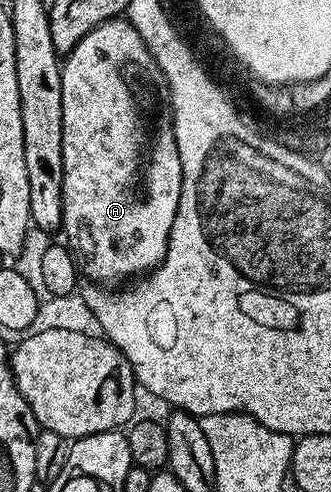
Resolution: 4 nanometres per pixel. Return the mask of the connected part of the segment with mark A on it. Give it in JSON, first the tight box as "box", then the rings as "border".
{"box":[60,17,182,284],"border":[[[123,17],[112,18],[98,24],[78,42],[75,48],[63,59],[60,68],[62,80],[62,234],[65,234],[67,245],[81,259],[83,269],[96,284],[120,284],[125,280],[135,279],[156,269],[166,256],[170,240],[170,228],[174,228],[174,216],[178,212],[180,193],[182,192],[182,164],[176,147],[176,137],[172,127],[172,112],[165,89],[164,74],[158,68],[154,56],[148,51],[141,34]]]}

